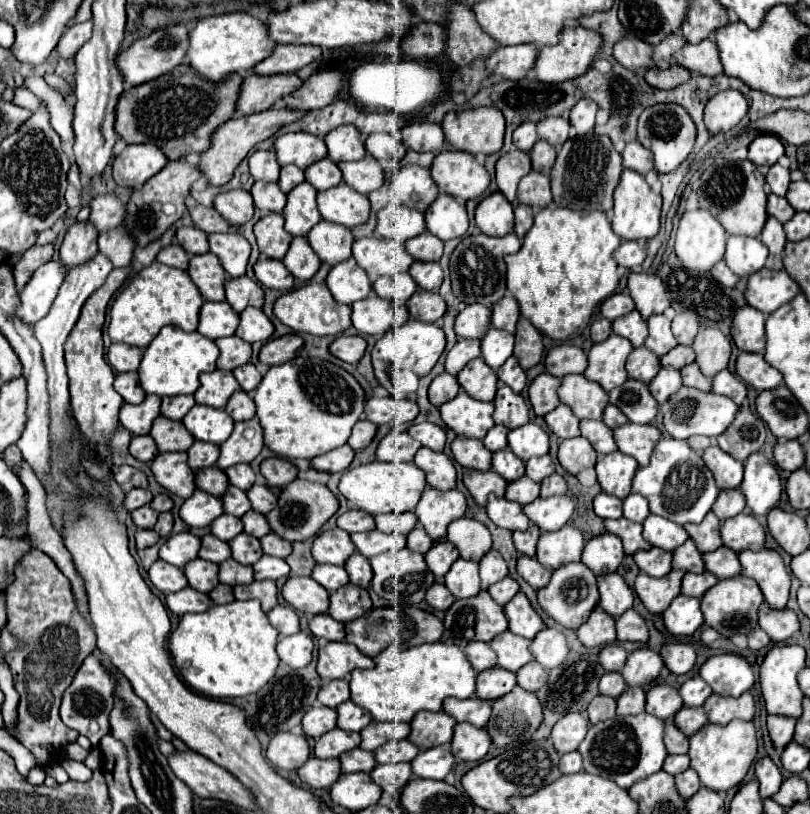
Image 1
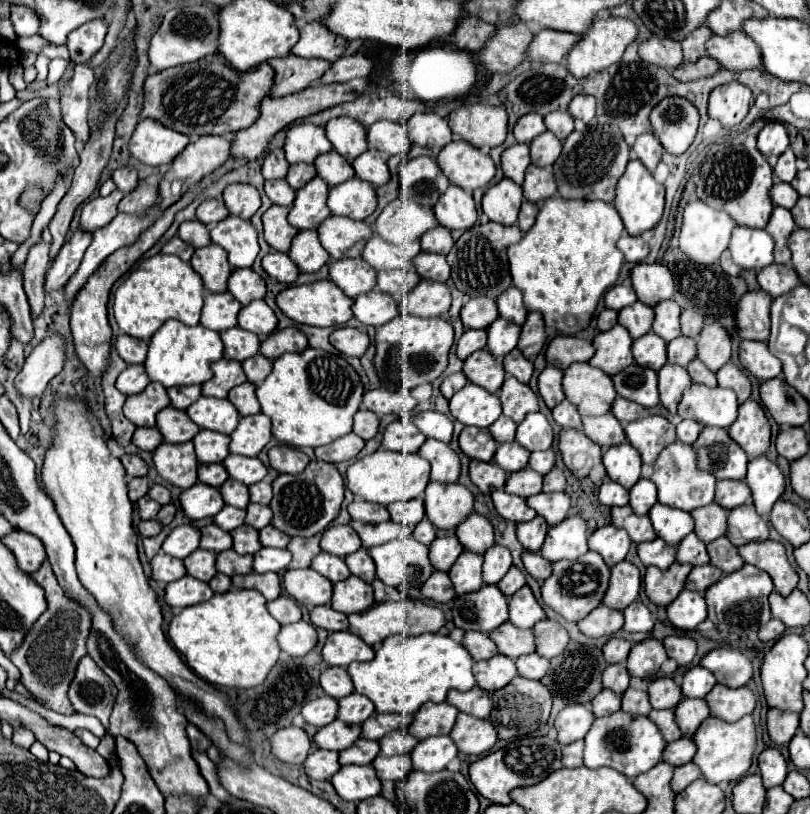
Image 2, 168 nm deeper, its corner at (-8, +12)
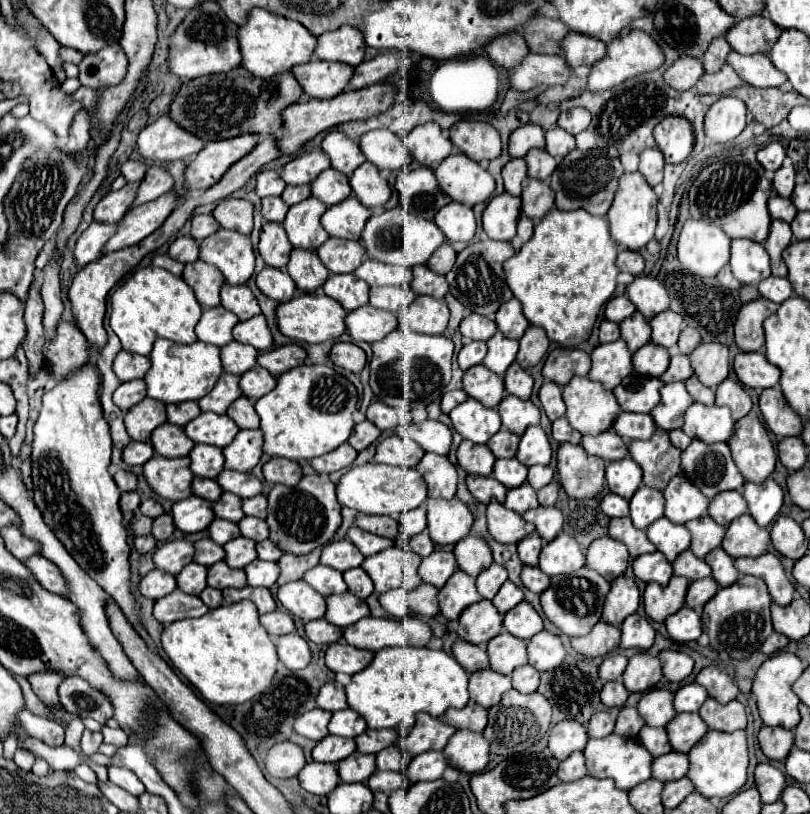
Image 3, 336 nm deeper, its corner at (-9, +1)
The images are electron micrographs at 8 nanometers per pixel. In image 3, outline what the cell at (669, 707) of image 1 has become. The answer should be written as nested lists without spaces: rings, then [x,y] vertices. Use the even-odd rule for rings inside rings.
[[[651,689],[641,697],[637,709],[647,725],[665,727],[675,717],[673,693],[667,689]]]

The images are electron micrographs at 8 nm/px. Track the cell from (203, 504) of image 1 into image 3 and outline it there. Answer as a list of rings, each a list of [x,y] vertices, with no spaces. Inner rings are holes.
[[[191,495],[189,499],[185,501],[177,501],[173,505],[173,523],[179,531],[183,533],[197,533],[197,531],[203,531],[211,525],[211,521],[215,519],[213,511],[211,511],[211,503],[197,497],[197,495]]]

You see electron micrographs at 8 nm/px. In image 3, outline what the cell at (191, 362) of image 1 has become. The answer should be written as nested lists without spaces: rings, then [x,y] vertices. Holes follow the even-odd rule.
[[[157,339],[149,359],[151,359],[151,369],[145,375],[147,397],[159,399],[163,403],[199,401],[215,387],[219,375],[223,373],[221,349],[203,341],[195,341],[191,345],[179,345],[169,339]]]

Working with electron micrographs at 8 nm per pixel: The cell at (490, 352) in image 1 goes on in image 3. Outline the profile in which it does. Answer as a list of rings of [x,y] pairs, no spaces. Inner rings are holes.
[[[499,331],[487,341],[489,345],[489,353],[487,353],[487,359],[483,359],[483,365],[489,367],[493,373],[497,375],[505,375],[507,367],[515,361],[517,357],[517,349],[519,349],[519,343],[515,339],[509,339],[505,335],[501,335]]]

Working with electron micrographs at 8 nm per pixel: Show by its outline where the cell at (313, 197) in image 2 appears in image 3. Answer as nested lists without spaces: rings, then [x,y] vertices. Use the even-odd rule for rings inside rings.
[[[309,197],[289,209],[283,227],[293,247],[317,249],[329,239],[329,233],[321,225],[321,215],[325,211],[327,205],[315,197]]]

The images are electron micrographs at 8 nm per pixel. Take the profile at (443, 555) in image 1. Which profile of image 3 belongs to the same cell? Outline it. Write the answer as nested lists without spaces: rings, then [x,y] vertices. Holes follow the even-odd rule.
[[[435,551],[429,557],[425,557],[419,565],[419,575],[425,583],[443,587],[447,579],[457,571],[457,561],[451,551]]]

